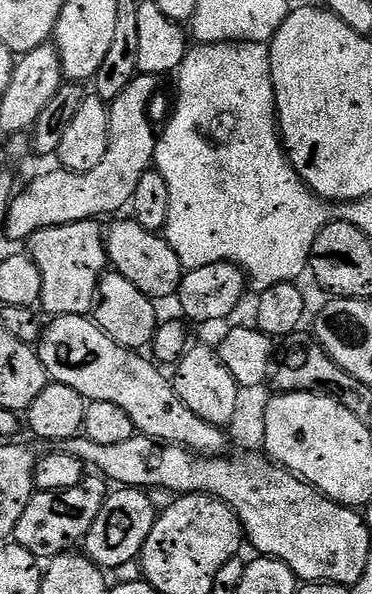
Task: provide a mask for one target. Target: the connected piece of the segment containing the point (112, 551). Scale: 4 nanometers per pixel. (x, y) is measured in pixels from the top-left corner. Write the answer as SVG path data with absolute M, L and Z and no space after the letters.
M116 488L109 493L82 543L83 553L95 566L110 572L139 559L146 536L150 536L150 528L154 528L158 517L158 506L152 503L152 497L151 493L140 488Z

